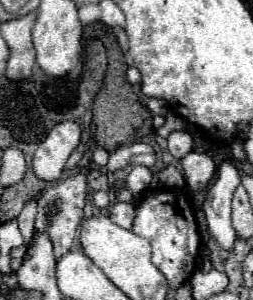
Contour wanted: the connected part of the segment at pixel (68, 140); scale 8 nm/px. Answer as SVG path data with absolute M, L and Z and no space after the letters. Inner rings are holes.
M65 120L59 122L33 154L35 174L47 182L59 180L69 154L77 148L81 138L79 124Z

